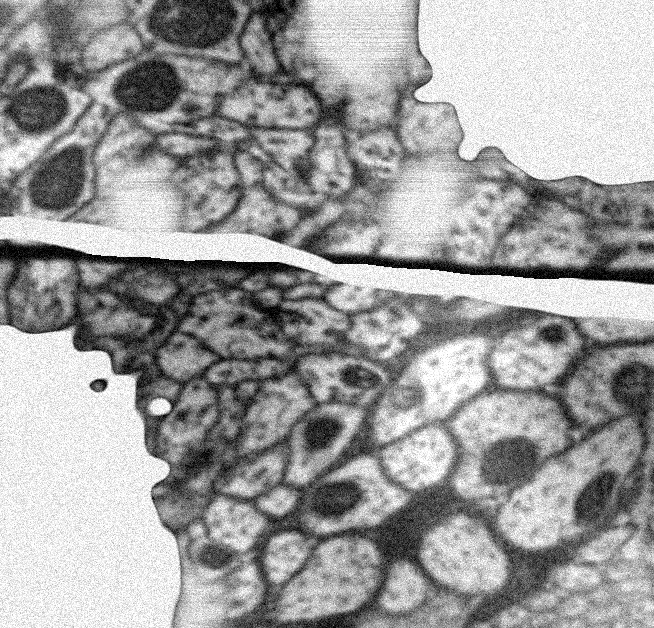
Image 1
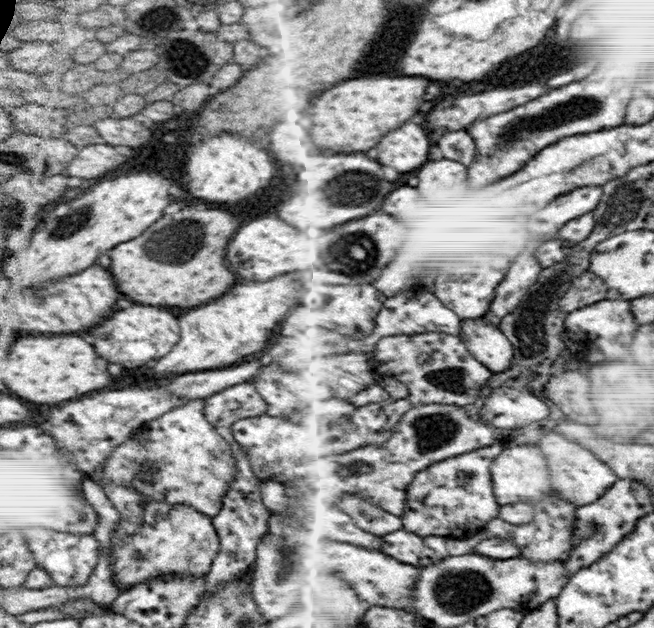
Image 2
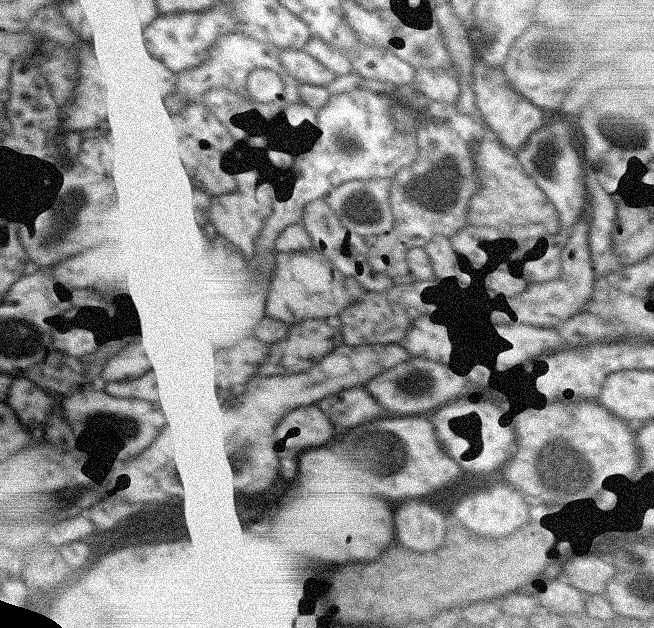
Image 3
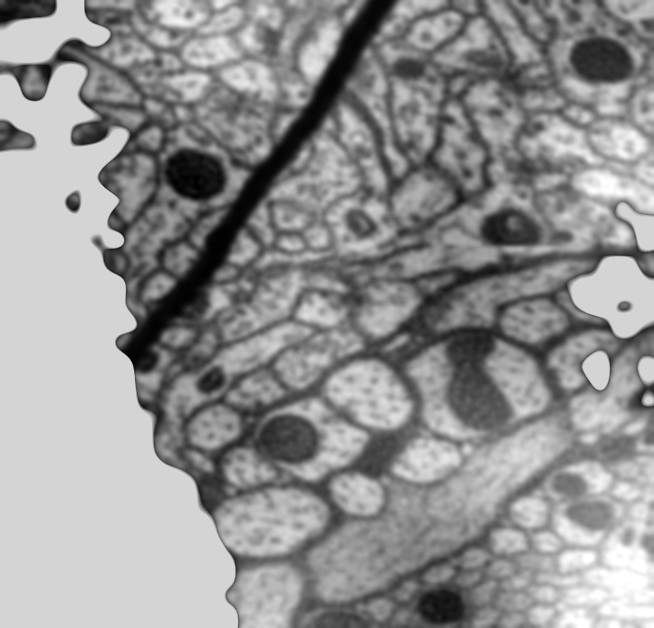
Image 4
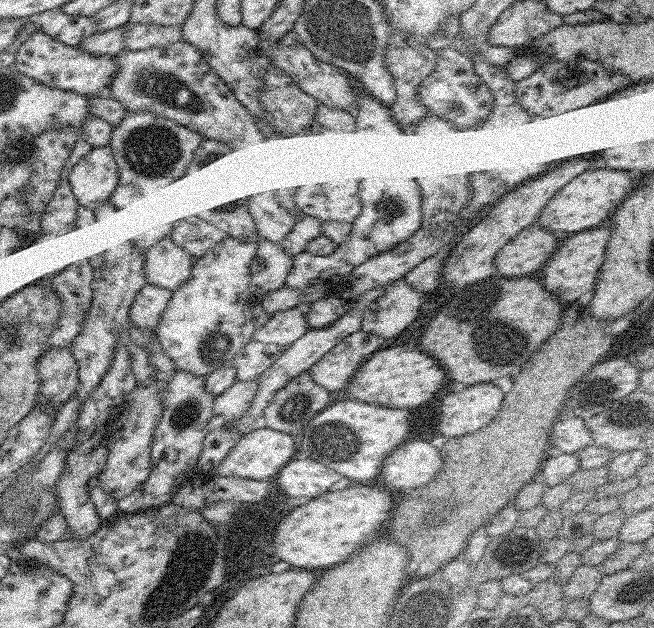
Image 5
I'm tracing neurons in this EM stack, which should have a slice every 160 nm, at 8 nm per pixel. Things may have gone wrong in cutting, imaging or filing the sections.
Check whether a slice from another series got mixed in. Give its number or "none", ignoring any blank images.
none

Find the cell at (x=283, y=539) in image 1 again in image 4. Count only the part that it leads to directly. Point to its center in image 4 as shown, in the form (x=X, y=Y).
(x=243, y=467)

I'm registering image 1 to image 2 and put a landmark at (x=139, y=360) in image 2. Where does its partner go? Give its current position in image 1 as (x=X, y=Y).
(x=525, y=325)

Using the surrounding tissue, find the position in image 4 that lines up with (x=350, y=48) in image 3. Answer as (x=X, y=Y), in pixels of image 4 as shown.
(x=175, y=83)

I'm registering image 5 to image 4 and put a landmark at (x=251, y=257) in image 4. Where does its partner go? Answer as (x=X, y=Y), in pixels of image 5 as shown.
(x=300, y=269)

